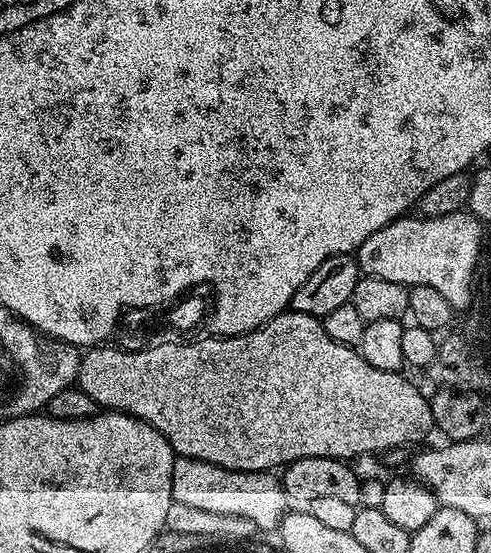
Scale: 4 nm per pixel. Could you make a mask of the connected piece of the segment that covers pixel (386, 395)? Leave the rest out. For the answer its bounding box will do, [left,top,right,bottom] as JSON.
[77,311,434,472]

